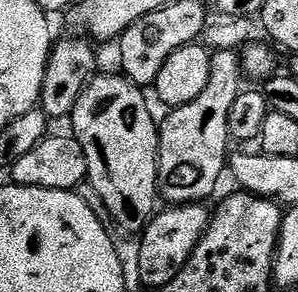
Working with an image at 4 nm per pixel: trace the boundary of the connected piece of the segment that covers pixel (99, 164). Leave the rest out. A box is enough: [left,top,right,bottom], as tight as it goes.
[68,73,160,232]

